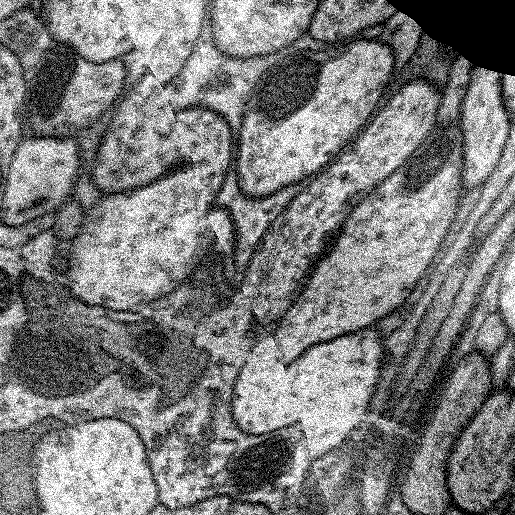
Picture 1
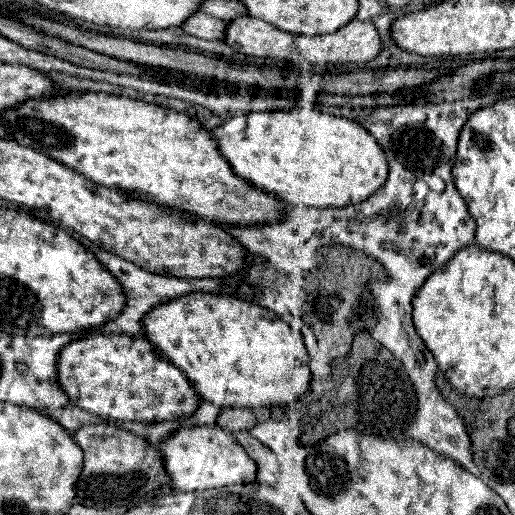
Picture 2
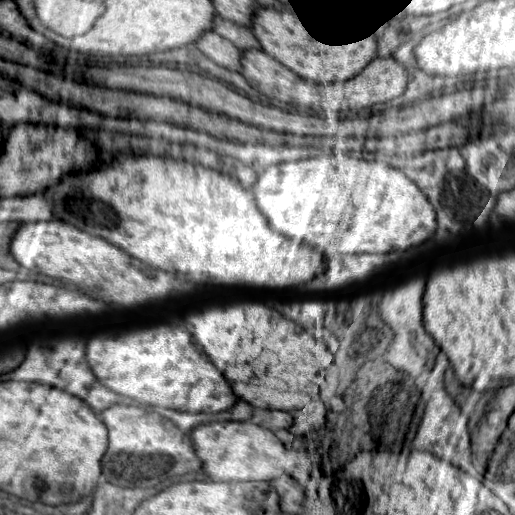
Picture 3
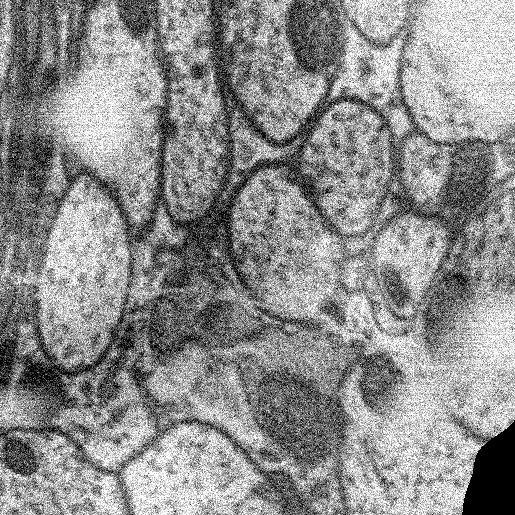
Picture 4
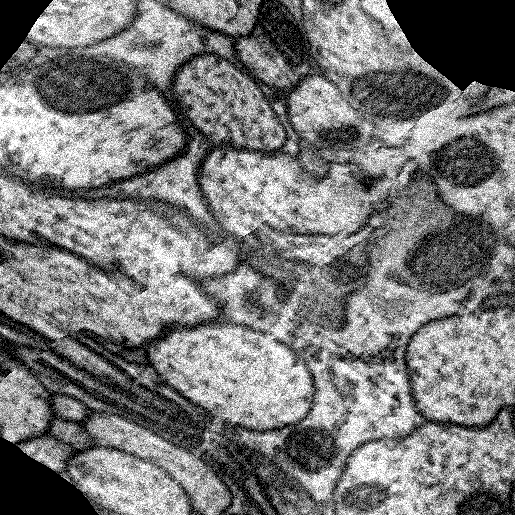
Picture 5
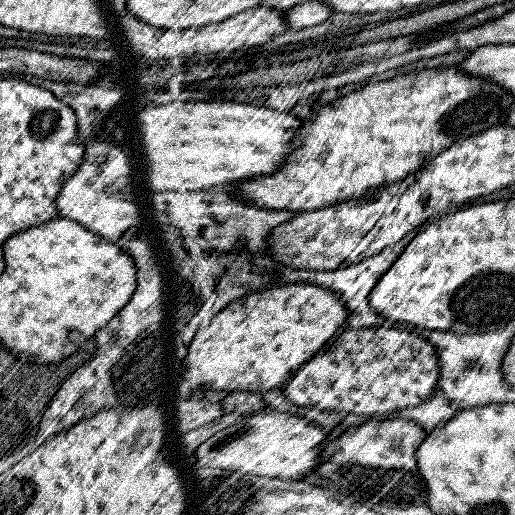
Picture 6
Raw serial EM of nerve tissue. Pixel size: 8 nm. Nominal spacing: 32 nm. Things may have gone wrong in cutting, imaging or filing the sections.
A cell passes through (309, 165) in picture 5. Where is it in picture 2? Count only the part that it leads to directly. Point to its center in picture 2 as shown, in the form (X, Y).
(238, 420)

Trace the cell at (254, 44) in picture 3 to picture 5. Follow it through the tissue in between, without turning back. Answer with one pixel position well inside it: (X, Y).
(64, 430)

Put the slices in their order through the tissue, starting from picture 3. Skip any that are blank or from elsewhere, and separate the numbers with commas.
3, 2, 1, 6, 4, 5

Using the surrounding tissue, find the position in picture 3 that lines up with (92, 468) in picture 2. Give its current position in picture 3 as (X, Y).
(118, 446)

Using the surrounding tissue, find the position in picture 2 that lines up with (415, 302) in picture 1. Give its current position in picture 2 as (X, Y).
(181, 101)

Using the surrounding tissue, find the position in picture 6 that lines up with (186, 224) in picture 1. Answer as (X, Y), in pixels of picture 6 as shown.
(287, 316)

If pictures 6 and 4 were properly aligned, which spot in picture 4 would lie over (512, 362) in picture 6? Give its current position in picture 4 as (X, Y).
(371, 34)

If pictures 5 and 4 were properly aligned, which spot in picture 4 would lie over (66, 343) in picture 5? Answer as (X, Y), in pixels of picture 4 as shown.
(50, 92)

